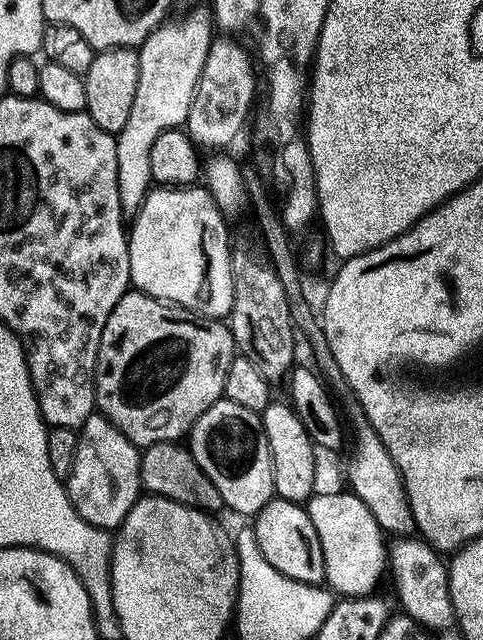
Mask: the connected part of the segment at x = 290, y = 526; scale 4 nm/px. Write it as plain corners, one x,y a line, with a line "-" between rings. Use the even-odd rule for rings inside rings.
273,499
259,516
254,517
253,527
257,546
261,546
261,554
265,554
265,562
269,562
273,570
281,570
281,574
285,574
285,578
293,578
293,582
316,586
324,583
326,572
321,541
304,505

